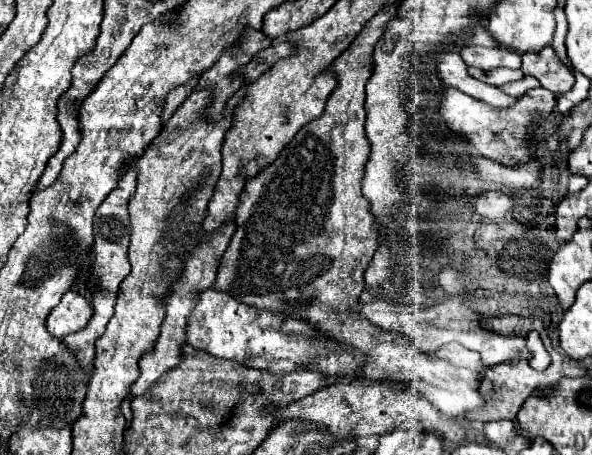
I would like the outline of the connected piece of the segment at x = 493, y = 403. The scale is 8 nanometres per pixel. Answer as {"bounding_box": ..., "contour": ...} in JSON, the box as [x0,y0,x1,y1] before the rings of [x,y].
{"bounding_box":[473,362,563,420],"contour":[[[515,362],[515,366],[489,366],[483,370],[483,386],[479,390],[483,390],[483,398],[487,398],[487,406],[483,406],[483,410],[475,410],[475,418],[473,420],[515,420],[517,412],[521,410],[523,402],[535,392],[535,390],[543,390],[549,384],[555,384],[559,378],[563,376],[563,372],[555,366],[549,366],[543,372],[537,372],[529,366],[529,362]]]}

